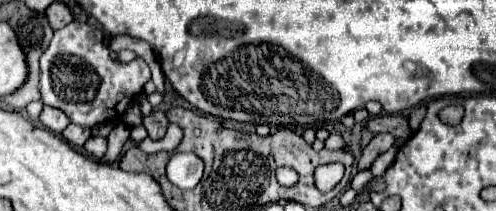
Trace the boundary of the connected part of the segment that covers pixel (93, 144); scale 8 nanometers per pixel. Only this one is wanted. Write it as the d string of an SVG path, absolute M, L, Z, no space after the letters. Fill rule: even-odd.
M91 136L91 138L85 142L85 146L83 146L83 148L85 148L91 156L101 158L107 150L107 139L100 136Z

